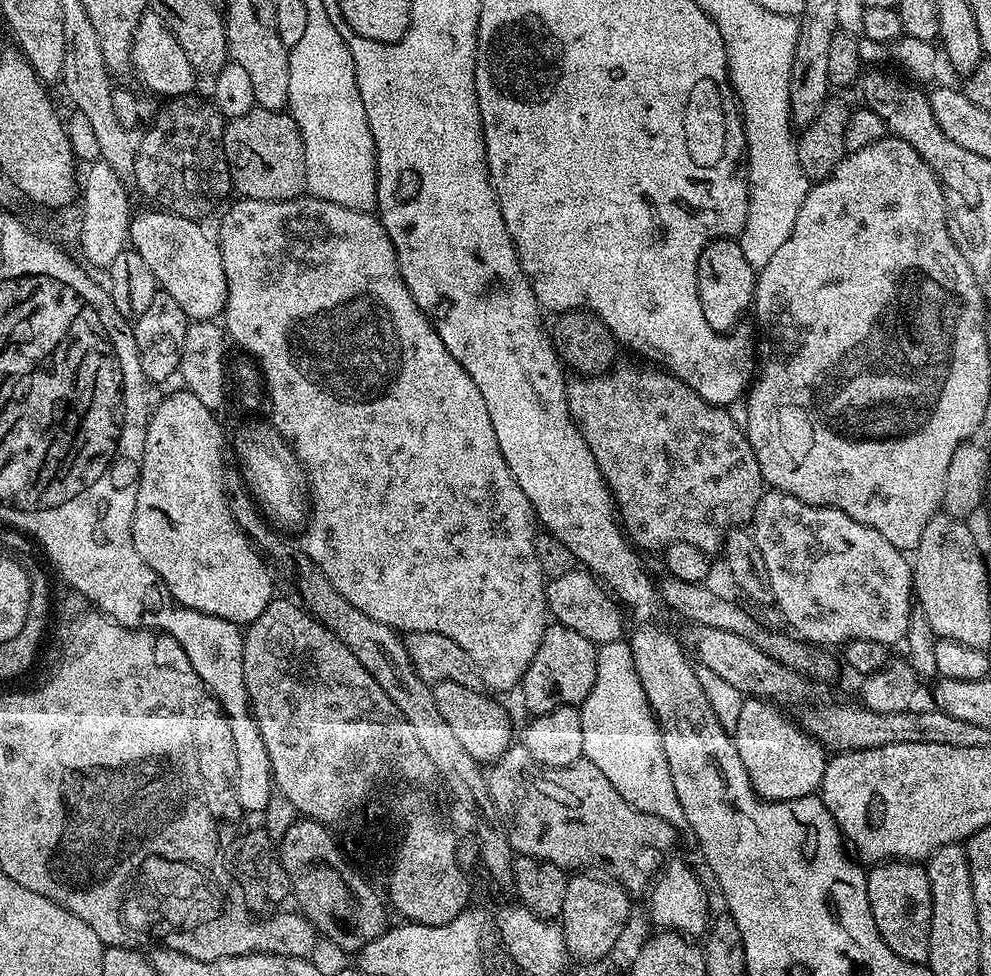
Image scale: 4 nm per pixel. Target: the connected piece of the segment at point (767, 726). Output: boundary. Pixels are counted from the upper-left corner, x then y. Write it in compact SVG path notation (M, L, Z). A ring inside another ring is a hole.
M745 699L738 717L738 726L734 730L738 758L742 758L742 766L746 766L746 774L750 778L752 789L761 800L793 800L813 795L824 777L830 759L829 753L803 728L793 721L792 725L778 709L780 708L775 703L766 700Z

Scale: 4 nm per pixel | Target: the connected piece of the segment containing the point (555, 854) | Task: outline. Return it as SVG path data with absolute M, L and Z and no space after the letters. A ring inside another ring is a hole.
M516 742L513 743L511 748L504 751L497 760L492 761L486 772L486 781L490 794L490 802L494 802L496 816L500 819L500 825L504 828L504 833L510 842L513 853L522 856L533 856L546 862L554 862L554 866L565 870L599 870L605 877L611 878L616 883L621 884L629 894L637 894L636 892L640 891L643 893L653 883L654 874L659 873L662 868L662 860L660 864L660 852L664 852L667 848L672 848L676 844L678 832L677 829L672 827L672 824L662 818L658 818L654 814L646 814L642 810L630 806L630 802L626 802L622 798L622 794L618 794L618 790L614 790L614 786L610 786L610 778L606 778L606 774L602 774L602 770L598 770L598 766L594 766L594 762L583 758L575 760L570 767L557 772L552 770L537 770L535 767L530 766L528 752L524 749L523 743Z

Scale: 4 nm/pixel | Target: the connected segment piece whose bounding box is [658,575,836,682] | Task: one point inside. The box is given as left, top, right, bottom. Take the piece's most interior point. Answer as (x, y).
(697, 602)

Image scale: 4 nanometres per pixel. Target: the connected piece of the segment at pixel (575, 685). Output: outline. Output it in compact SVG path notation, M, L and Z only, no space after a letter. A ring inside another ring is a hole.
M555 622L549 623L542 634L538 654L520 679L518 692L524 695L524 704L533 717L558 710L562 706L579 706L590 694L596 677L596 649L582 634Z

